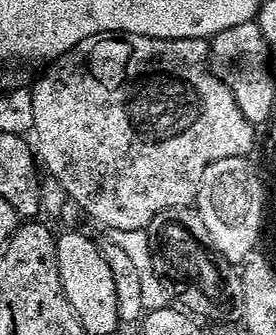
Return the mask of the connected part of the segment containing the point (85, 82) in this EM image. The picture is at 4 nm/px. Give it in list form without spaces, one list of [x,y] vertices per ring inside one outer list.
[[[101,31],[98,35],[84,37],[84,41],[80,41],[72,49],[68,49],[68,53],[49,64],[37,79],[30,91],[34,118],[32,135],[33,138],[38,138],[37,154],[44,167],[46,162],[51,173],[49,176],[62,188],[67,200],[71,204],[75,203],[84,214],[91,215],[96,222],[103,223],[104,228],[109,230],[146,229],[158,211],[191,206],[197,200],[204,169],[208,169],[210,163],[220,161],[224,157],[237,157],[254,146],[250,135],[252,127],[247,127],[242,106],[238,104],[238,99],[226,80],[216,74],[212,66],[210,43],[206,39],[157,39],[123,31]]]

